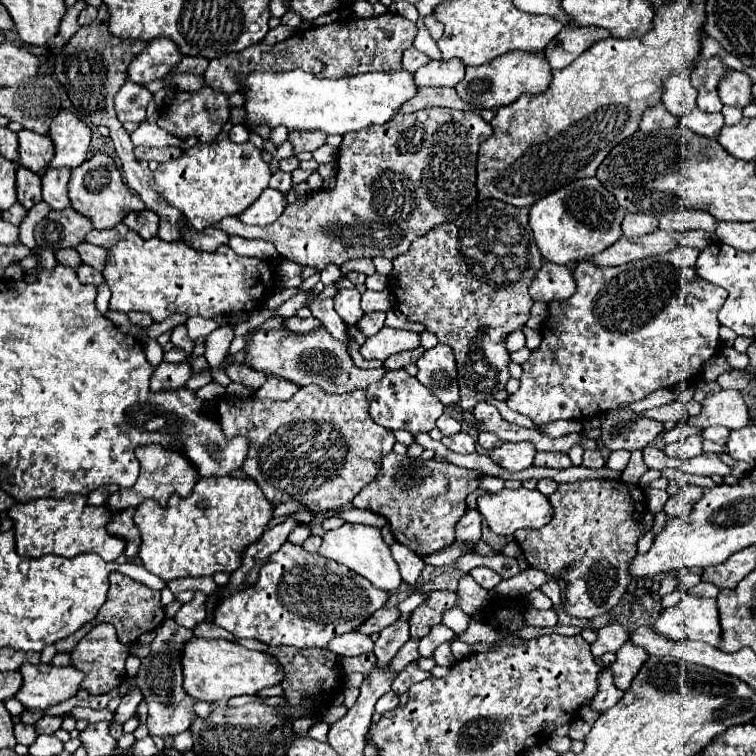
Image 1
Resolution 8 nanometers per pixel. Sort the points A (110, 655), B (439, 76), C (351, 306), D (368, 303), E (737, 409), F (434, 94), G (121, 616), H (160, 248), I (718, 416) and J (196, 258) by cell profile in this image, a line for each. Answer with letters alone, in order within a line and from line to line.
A
B
C
D
E I
F
G
H J

